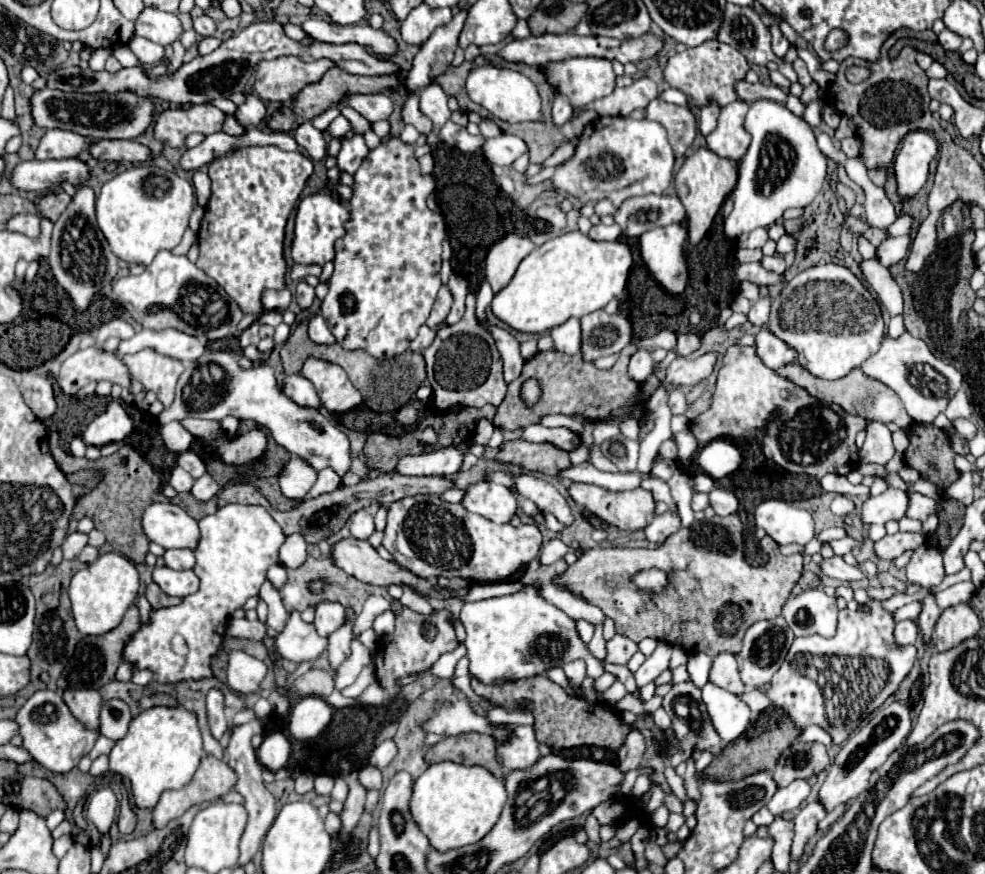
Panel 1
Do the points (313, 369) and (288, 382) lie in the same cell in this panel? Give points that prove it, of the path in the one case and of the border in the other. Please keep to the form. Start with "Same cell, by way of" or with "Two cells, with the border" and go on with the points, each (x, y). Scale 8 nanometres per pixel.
Two cells, with the border (300, 373), (314, 385), (316, 394), (320, 398), (322, 409)

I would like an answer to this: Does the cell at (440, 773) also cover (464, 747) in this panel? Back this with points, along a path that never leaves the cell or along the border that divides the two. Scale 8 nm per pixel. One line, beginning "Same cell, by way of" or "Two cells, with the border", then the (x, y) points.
Two cells, with the border (429, 765), (445, 761), (452, 761), (466, 766), (483, 766), (484, 768), (487, 768), (496, 778), (503, 780)

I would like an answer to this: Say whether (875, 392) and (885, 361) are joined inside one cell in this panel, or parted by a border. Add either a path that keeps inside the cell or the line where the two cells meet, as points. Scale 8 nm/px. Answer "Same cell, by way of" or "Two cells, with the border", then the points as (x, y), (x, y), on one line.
Two cells, with the border (860, 367), (864, 374), (879, 380), (883, 385), (894, 390), (909, 414)

